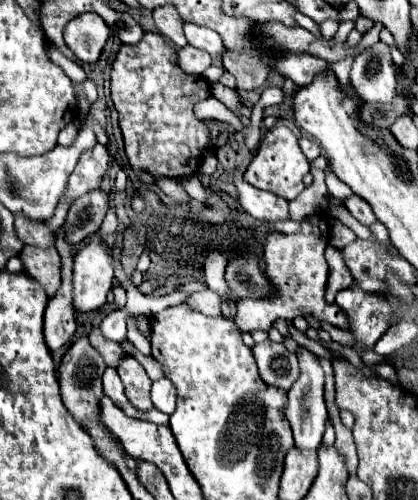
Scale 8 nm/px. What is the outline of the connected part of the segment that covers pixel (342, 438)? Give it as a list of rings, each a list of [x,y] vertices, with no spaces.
[[[320,359],[322,369],[326,373],[326,407],[330,413],[330,421],[336,429],[336,449],[340,449],[340,453],[346,457],[346,467],[350,467],[350,473],[356,473],[358,467],[358,457],[356,457],[356,447],[354,447],[354,439],[352,439],[352,431],[348,427],[344,427],[342,419],[340,419],[340,409],[334,401],[334,369],[332,369],[332,361],[328,359]]]

